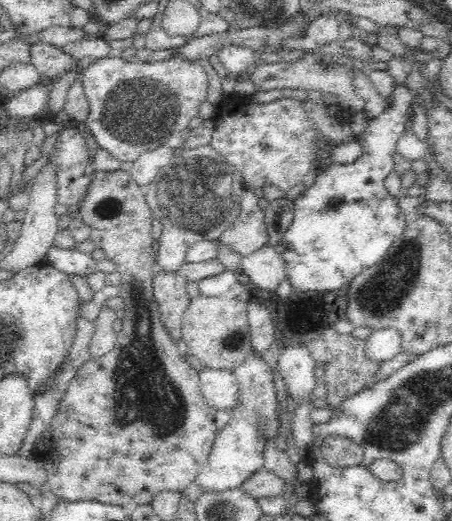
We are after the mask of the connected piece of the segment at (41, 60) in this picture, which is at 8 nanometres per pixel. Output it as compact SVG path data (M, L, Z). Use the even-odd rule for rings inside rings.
M38 41L29 45L29 58L36 70L49 82L55 81L59 75L67 71L75 71L79 67L77 59L63 52L61 48Z

